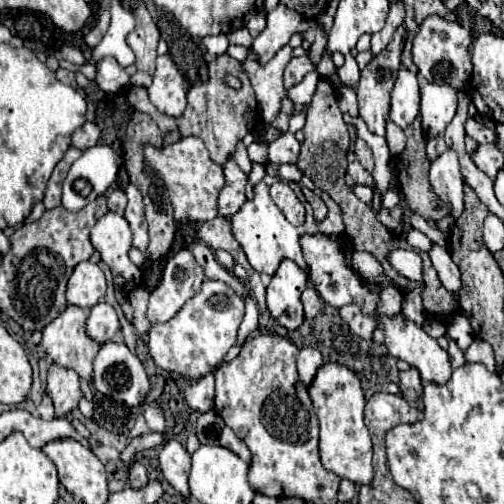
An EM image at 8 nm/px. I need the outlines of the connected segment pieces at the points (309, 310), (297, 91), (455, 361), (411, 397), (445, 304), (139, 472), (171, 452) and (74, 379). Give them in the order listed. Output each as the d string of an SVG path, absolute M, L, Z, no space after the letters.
M309 285L309 287L303 291L301 301L303 301L303 307L305 307L305 319L311 321L311 319L319 313L319 309L321 309L321 297L319 297L319 293Z
M313 69L311 73L307 73L307 75L303 77L301 83L297 83L297 85L289 91L289 97L291 97L293 103L297 105L295 113L299 113L299 111L303 109L303 105L311 101L311 97L313 97L313 93L315 93L315 87L317 87L317 81L319 81L319 79L321 79L321 77L319 77L317 69Z
M451 339L449 341L449 361L451 361L451 367L457 369L465 363L465 357L463 357L463 351L457 347L457 343Z
M407 369L401 373L401 381L399 381L399 387L401 387L401 395L409 401L409 405L417 407L417 409L423 409L423 403L421 403L421 395L423 395L423 383L419 379L419 373L417 369Z
M425 253L425 279L423 279L423 287L421 287L421 297L423 297L425 311L431 315L441 315L441 313L449 315L459 309L459 303L455 301L453 293L449 293L441 285L437 271L433 269L427 253Z
M133 463L133 467L129 469L129 485L133 489L143 489L147 485L149 477L147 477L147 469L141 463Z
M175 437L167 439L159 449L159 463L163 477L173 485L175 491L189 497L189 469L191 469L191 455L187 453L185 445L179 443Z
M55 365L47 377L47 395L53 399L55 417L63 419L79 405L79 399L81 399L79 375L73 369Z

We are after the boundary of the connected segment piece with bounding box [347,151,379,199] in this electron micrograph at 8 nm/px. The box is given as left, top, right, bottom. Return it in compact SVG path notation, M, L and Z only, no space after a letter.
M351 151L347 153L347 161L349 161L349 169L347 169L347 173L353 177L353 181L359 183L359 185L367 185L367 187L371 187L373 197L379 199L379 191L377 191L377 187L375 187L373 175L371 175L371 173L357 161L357 157L355 157Z

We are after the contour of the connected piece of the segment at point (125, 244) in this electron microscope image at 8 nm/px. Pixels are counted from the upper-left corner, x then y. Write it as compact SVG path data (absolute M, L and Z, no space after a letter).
M103 215L91 229L91 243L95 251L99 251L101 261L105 261L115 275L121 275L129 281L141 277L141 271L127 257L131 249L131 229L123 215Z

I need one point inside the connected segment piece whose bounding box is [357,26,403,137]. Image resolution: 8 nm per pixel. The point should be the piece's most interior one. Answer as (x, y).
(373, 89)

